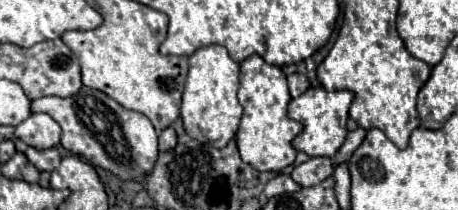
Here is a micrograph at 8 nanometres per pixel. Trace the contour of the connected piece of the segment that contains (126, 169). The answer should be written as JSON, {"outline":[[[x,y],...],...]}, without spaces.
{"outline":[[[82,87],[72,97],[32,99],[34,113],[48,113],[62,127],[62,147],[70,153],[114,173],[120,181],[140,183],[152,173],[158,159],[158,135],[150,119],[138,111],[128,111],[106,93]]]}

